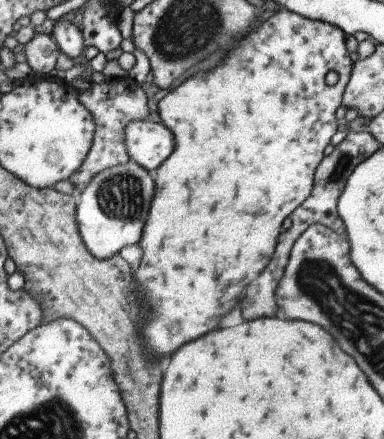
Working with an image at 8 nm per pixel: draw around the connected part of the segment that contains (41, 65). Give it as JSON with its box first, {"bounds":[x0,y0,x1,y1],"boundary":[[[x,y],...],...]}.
{"bounds":[23,33,59,74],"boundary":[[[33,33],[23,45],[23,56],[33,73],[47,74],[55,68],[55,59],[59,50],[49,35]]]}

